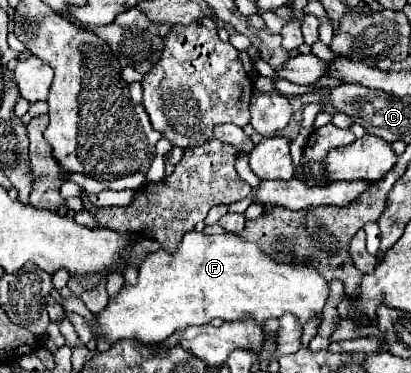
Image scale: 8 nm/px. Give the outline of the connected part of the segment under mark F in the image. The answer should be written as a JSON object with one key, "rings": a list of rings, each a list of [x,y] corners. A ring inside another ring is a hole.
{"rings":[[[190,231],[184,235],[178,253],[150,253],[140,267],[138,283],[124,285],[120,295],[110,299],[96,319],[100,333],[110,341],[140,339],[142,343],[158,343],[176,329],[206,325],[214,317],[262,325],[266,319],[292,313],[300,325],[308,321],[322,325],[328,295],[328,281],[320,277],[314,265],[278,263],[266,257],[256,243],[242,241],[242,237],[232,233],[204,235]]]}

